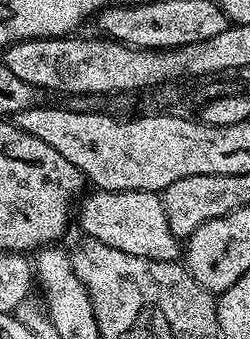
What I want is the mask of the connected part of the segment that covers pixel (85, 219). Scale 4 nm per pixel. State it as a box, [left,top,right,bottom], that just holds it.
[78,190,181,261]

